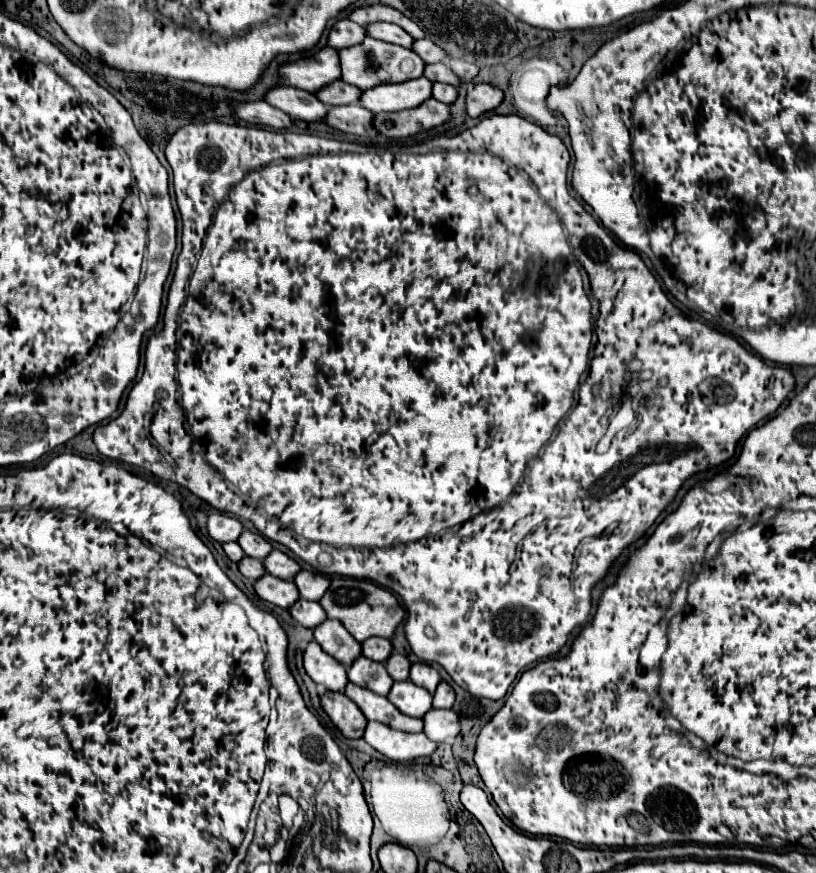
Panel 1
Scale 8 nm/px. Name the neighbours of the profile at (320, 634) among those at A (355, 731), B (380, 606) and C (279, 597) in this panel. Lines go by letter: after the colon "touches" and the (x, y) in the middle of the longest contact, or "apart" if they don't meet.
A: apart
B: touches (345, 628)
C: apart

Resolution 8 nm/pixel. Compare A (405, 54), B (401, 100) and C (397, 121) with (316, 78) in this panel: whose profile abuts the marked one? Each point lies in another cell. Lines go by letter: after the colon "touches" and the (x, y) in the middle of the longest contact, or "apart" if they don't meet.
A: touches (339, 63)
B: apart
C: apart

